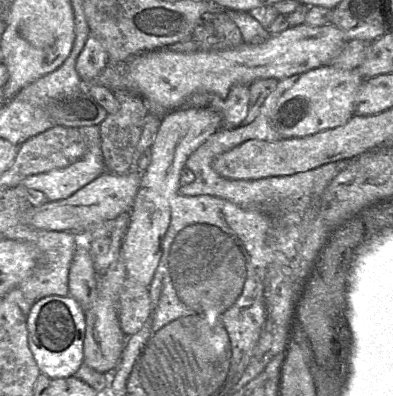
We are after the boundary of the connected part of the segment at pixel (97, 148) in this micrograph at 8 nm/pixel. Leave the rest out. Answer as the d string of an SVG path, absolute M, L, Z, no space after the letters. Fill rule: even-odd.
M92 145L85 154L71 165L49 172L27 176L21 184L45 194L48 201L68 198L77 190L108 172L101 145Z

